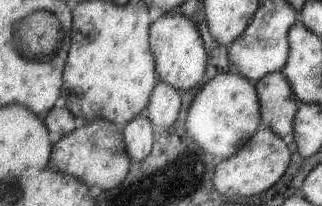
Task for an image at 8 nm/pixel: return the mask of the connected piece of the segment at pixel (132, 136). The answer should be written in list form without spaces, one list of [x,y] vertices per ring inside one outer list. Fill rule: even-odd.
[[[144,112],[123,125],[123,130],[119,134],[130,158],[143,160],[149,154],[155,131],[155,127]]]

